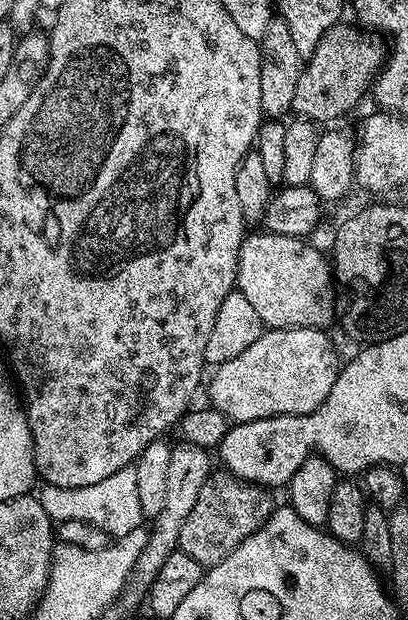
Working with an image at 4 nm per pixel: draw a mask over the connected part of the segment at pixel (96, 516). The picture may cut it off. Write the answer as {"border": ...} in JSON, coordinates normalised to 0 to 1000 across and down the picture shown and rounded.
{"border":[[[326,752],[304,758],[284,758],[275,771],[255,771],[255,777],[233,777],[225,784],[186,784],[150,787],[105,779],[103,794],[91,795],[98,816],[123,831],[125,840],[145,842],[191,837],[260,860],[270,868],[297,868],[324,855],[350,850],[353,834],[343,823],[343,802],[333,785],[333,758]]]}

